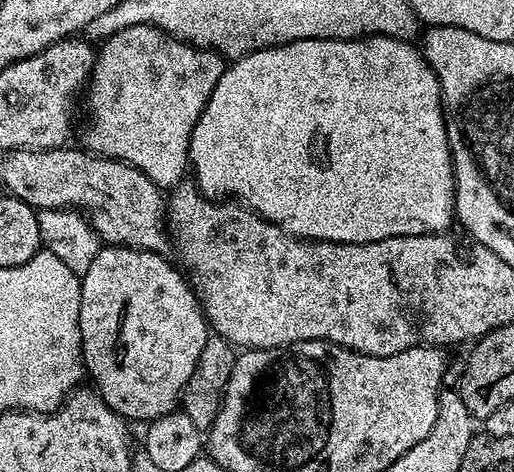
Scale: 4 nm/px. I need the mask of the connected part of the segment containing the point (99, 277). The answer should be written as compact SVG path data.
M111 245L101 246L93 264L87 272L82 275L80 292L82 293L82 303L80 311L80 336L82 337L82 350L84 353L84 365L87 374L92 375L95 390L106 401L106 405L123 417L125 421L132 419L144 419L151 421L168 415L171 411L177 410L181 402L186 385L198 365L198 359L202 357L202 349L206 349L206 341L210 337L208 320L205 319L203 311L200 309L200 301L196 298L196 292L192 290L189 280L184 279L164 260L163 254L155 251L142 251L138 247L114 247Z

